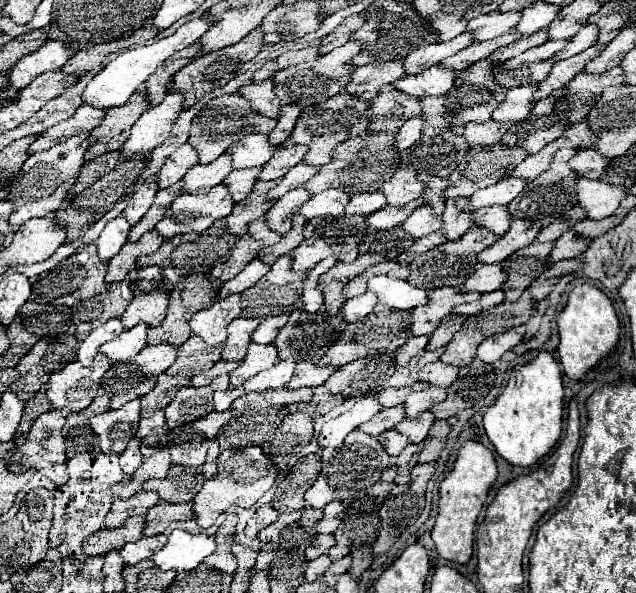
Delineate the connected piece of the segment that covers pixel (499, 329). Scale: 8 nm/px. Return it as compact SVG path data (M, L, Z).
M525 291L525 293L521 295L521 299L515 301L515 303L501 303L501 305L489 309L489 311L481 311L481 313L469 317L469 319L465 321L463 329L461 329L461 331L453 337L453 341L447 345L447 349L445 349L445 353L441 355L439 361L441 361L441 363L451 363L451 365L469 365L469 363L475 359L475 351L477 351L477 347L481 345L483 339L487 339L487 337L491 337L491 335L497 335L497 333L505 333L505 331L509 331L509 329L513 329L513 327L519 327L519 325L527 323L529 317L531 317L535 311L537 311L537 303L533 301L533 295Z

